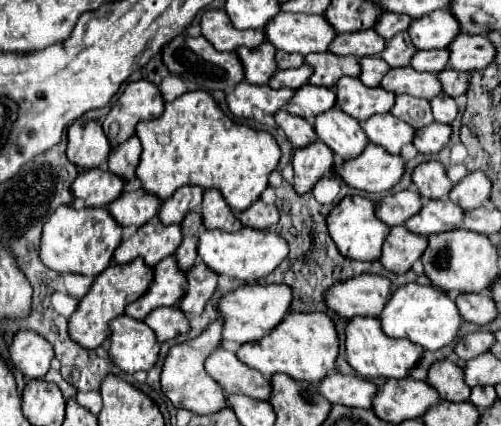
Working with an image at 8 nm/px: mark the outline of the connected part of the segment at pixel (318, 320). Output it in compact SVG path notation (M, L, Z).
M288 313L266 337L242 343L236 357L250 369L262 371L262 375L284 373L296 381L316 383L334 371L334 361L338 357L338 335L326 313Z

